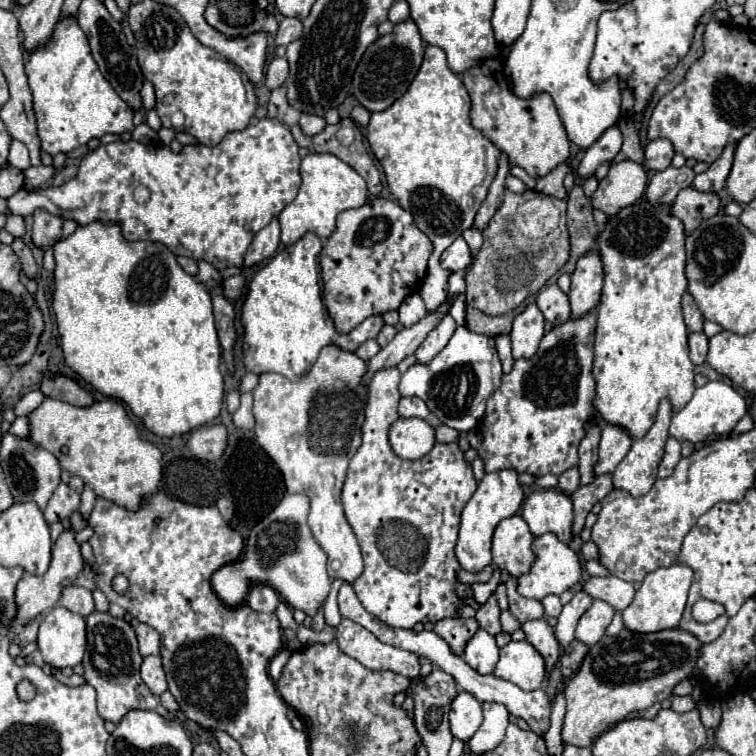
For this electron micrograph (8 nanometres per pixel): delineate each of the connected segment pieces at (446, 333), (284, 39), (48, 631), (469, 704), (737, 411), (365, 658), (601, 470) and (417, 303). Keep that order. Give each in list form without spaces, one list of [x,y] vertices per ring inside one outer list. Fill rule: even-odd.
[[[447,315],[447,317],[427,335],[427,339],[423,341],[423,345],[415,351],[417,363],[421,363],[421,365],[429,363],[429,361],[449,343],[449,339],[451,339],[451,335],[453,335],[455,329],[457,329],[455,321]]]
[[[283,17],[281,23],[279,23],[279,31],[275,35],[275,43],[277,45],[289,45],[291,41],[301,37],[301,31],[303,31],[301,19],[297,19],[297,17]]]
[[[57,605],[39,625],[37,647],[51,667],[75,667],[85,653],[85,617]]]
[[[459,691],[457,697],[451,701],[449,721],[451,721],[453,737],[467,741],[467,737],[471,737],[471,733],[475,733],[475,729],[479,729],[483,721],[481,701],[477,701],[467,691]]]
[[[709,381],[703,387],[697,387],[691,401],[677,415],[673,415],[669,435],[675,437],[677,441],[691,441],[691,443],[699,443],[713,433],[729,435],[745,413],[747,413],[745,399],[729,383]]]
[[[343,619],[337,627],[335,641],[343,653],[373,671],[395,671],[415,681],[419,677],[419,657],[415,653],[381,643],[371,631],[351,619]]]
[[[603,425],[603,435],[599,443],[599,461],[593,467],[595,475],[613,473],[615,467],[621,463],[621,459],[629,453],[633,439],[627,431],[615,425]]]
[[[411,293],[403,299],[401,307],[399,307],[399,321],[405,325],[405,327],[411,327],[415,325],[419,319],[423,319],[427,313],[425,305],[423,305],[423,299],[419,297],[419,293]]]

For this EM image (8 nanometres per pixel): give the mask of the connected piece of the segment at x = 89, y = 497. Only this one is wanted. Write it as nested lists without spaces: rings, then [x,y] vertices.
[[[85,487],[83,495],[81,495],[81,507],[79,507],[79,513],[81,513],[81,517],[83,517],[85,521],[89,519],[89,513],[91,513],[91,509],[93,509],[93,505],[95,505],[95,499],[97,499],[95,491],[93,491],[91,487]]]

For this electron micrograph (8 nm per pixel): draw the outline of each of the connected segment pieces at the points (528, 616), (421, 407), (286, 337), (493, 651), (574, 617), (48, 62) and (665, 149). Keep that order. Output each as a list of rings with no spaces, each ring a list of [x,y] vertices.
[[[509,577],[509,581],[505,583],[507,587],[507,597],[509,597],[509,611],[517,617],[517,621],[523,625],[525,621],[531,621],[531,619],[543,619],[545,613],[543,613],[543,605],[535,599],[527,599],[527,597],[521,597],[517,593],[517,585],[515,585],[515,579]]]
[[[401,397],[399,401],[399,415],[401,417],[419,417],[425,419],[429,415],[429,409],[423,399],[419,397]]]
[[[305,233],[297,243],[287,245],[275,257],[271,257],[271,261],[265,267],[261,267],[255,273],[255,277],[251,279],[251,283],[247,285],[247,297],[245,297],[243,307],[241,307],[241,325],[245,331],[245,335],[243,335],[243,363],[245,363],[247,371],[257,373],[257,375],[267,373],[267,371],[275,371],[275,373],[285,375],[291,381],[297,381],[299,377],[303,377],[303,373],[309,373],[309,369],[315,363],[323,345],[335,343],[341,349],[355,351],[363,341],[377,337],[379,329],[383,327],[383,319],[379,315],[365,319],[361,325],[357,325],[357,329],[353,329],[349,333],[339,333],[335,329],[333,321],[325,313],[325,305],[321,299],[319,263],[317,263],[319,251],[321,251],[319,237],[315,233]]]
[[[479,629],[465,645],[463,659],[479,673],[493,673],[495,663],[499,661],[499,647],[495,645],[495,637],[485,629]]]
[[[579,591],[575,593],[575,597],[563,607],[561,615],[557,617],[557,625],[555,625],[555,637],[559,641],[561,647],[567,647],[575,637],[573,631],[577,627],[577,621],[581,619],[581,615],[591,607],[593,599],[587,597],[587,593]]]
[[[73,17],[59,19],[51,41],[29,55],[25,73],[33,91],[37,131],[43,151],[51,155],[69,153],[79,145],[87,145],[89,139],[103,137],[105,133],[131,133],[133,109],[101,75],[95,59],[91,57],[87,35],[79,29],[79,23]]]
[[[655,139],[655,141],[649,141],[645,145],[645,161],[643,165],[647,169],[653,169],[653,171],[663,171],[671,165],[671,159],[673,159],[673,145],[671,141],[667,139]]]

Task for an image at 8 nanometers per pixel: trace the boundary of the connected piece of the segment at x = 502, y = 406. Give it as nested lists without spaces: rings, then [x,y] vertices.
[[[597,307],[585,313],[583,317],[571,317],[561,325],[551,327],[549,333],[541,339],[541,345],[533,359],[517,359],[513,371],[503,375],[501,387],[489,397],[487,411],[483,421],[479,423],[479,433],[483,437],[479,447],[479,457],[485,463],[485,471],[513,469],[517,473],[529,473],[533,477],[541,477],[545,473],[561,475],[571,467],[577,467],[577,445],[583,439],[583,421],[587,417],[595,417],[595,379],[591,375],[593,369],[593,351],[591,341],[595,339],[597,325]]]

